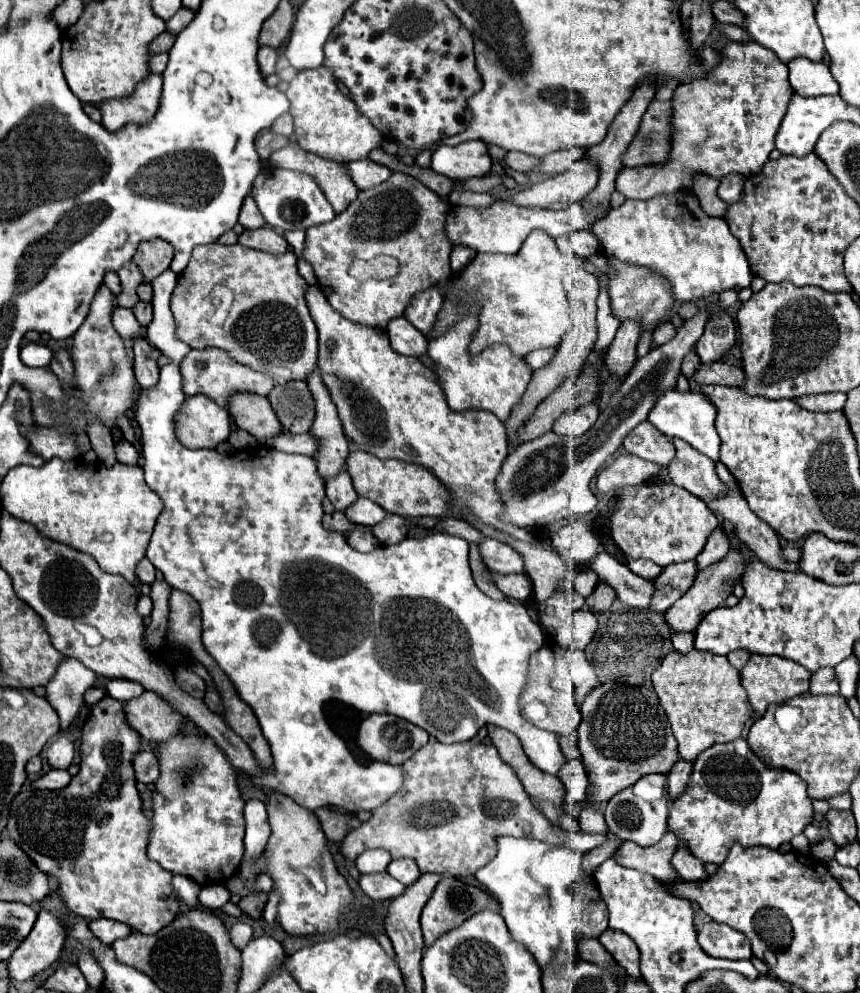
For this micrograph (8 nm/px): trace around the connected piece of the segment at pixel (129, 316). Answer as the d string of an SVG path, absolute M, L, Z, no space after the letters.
M116 308L116 312L112 314L112 324L116 328L116 332L124 338L124 340L136 340L136 336L140 338L144 334L142 324L136 320L136 316L126 310L126 308Z

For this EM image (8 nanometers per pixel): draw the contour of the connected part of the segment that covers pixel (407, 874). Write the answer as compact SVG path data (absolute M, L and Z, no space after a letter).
M392 860L388 866L388 872L404 886L410 886L420 878L420 870L416 868L414 860Z

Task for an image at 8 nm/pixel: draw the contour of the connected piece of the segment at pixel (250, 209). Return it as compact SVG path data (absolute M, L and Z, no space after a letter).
M248 196L242 204L242 210L240 210L240 220L238 220L244 228L248 230L256 230L256 228L262 228L266 224L266 220L262 218L256 202L252 200L252 196Z

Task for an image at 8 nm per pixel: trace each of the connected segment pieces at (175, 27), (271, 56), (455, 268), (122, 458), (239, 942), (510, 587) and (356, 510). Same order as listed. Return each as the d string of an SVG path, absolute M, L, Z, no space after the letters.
M180 8L168 22L166 22L166 32L170 32L172 36L176 36L178 32L182 32L194 18L194 12L188 12L188 8Z
M260 48L258 50L258 66L260 66L260 74L264 78L276 72L276 58L278 58L278 52L274 48Z
M454 246L452 254L450 254L450 268L452 272L462 272L466 268L466 264L470 264L476 256L476 250L468 248L468 246Z
M126 440L116 444L116 458L120 464L126 464L126 466L138 466L140 464L138 450L132 444L128 444Z
M238 922L230 928L230 940L232 944L236 944L238 950L244 950L244 946L252 940L252 928L244 922Z
M516 574L516 576L494 576L494 584L508 596L508 598L514 598L514 600L520 600L520 602L526 602L530 600L532 596L532 584L528 580L526 574Z
M358 498L344 514L350 522L360 524L360 526L374 526L374 524L382 522L386 516L384 508L380 508L376 502L368 500L368 498Z

